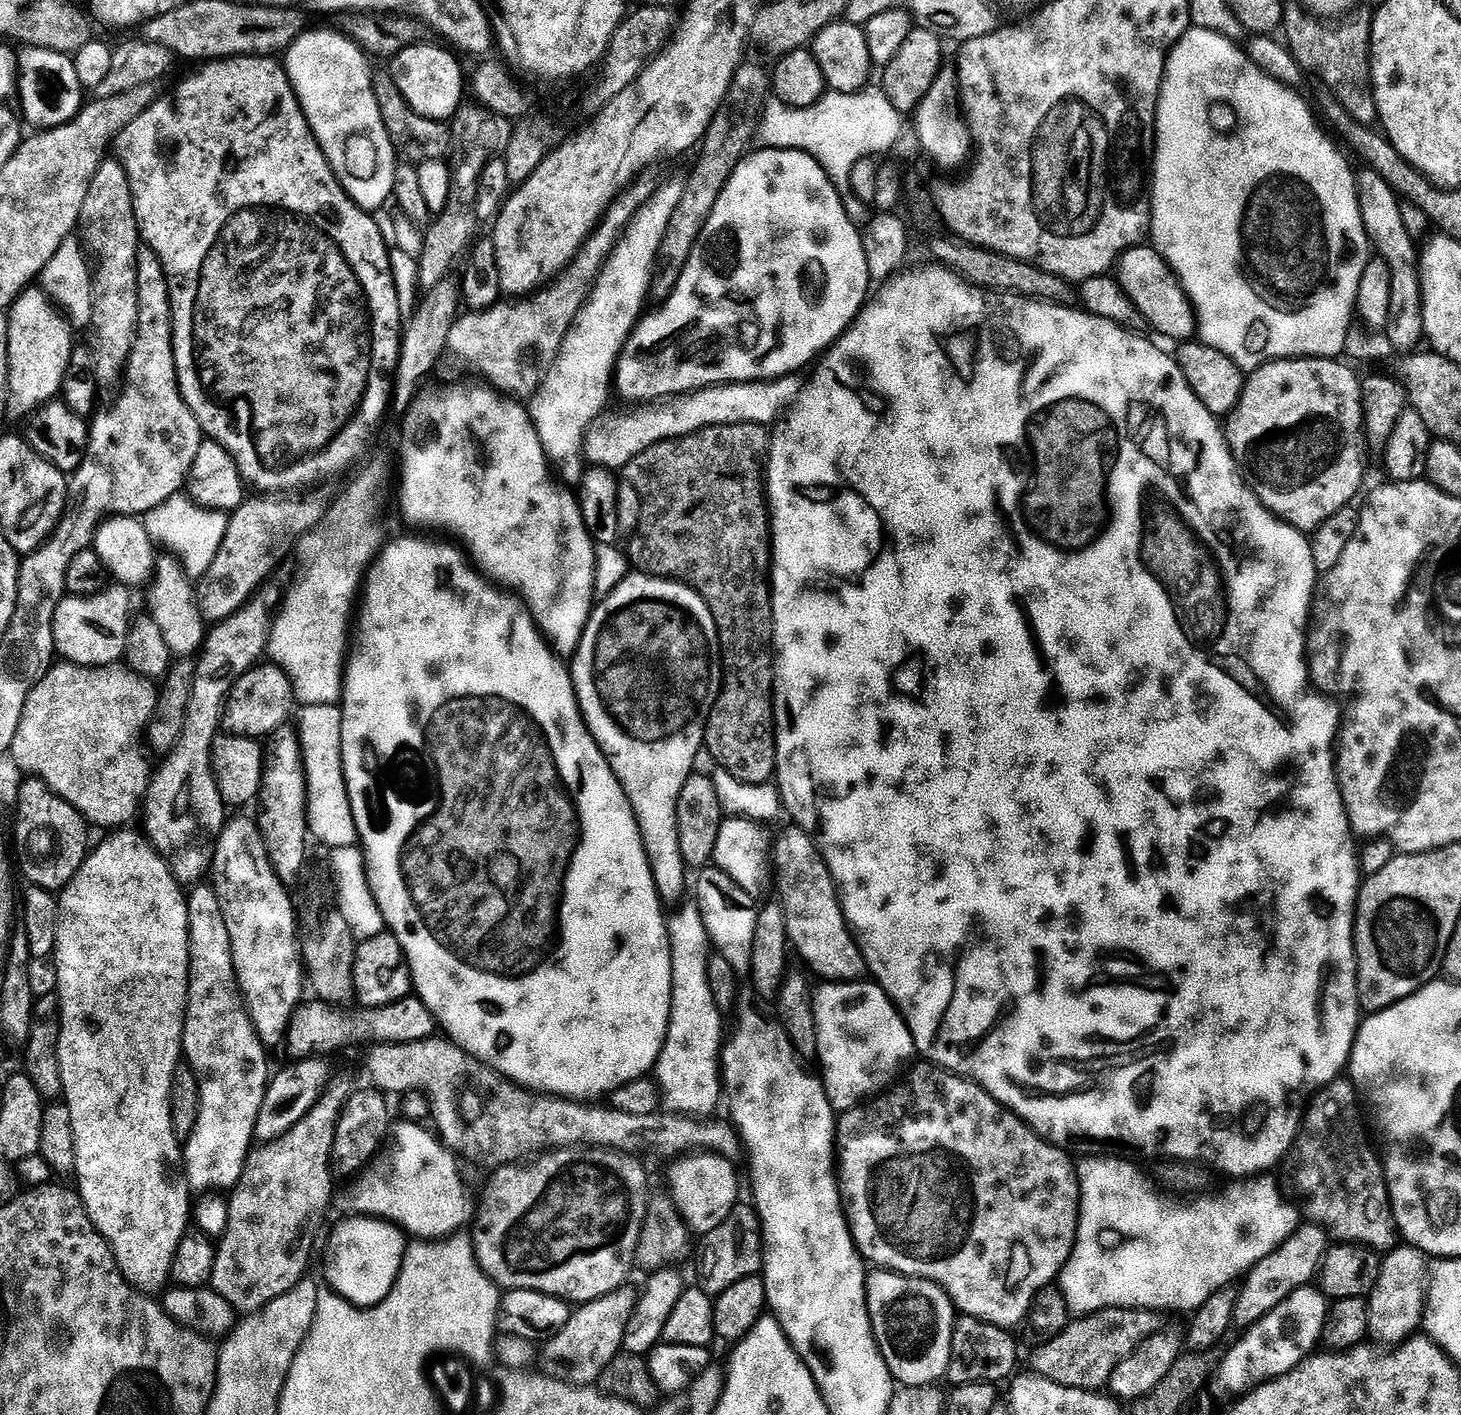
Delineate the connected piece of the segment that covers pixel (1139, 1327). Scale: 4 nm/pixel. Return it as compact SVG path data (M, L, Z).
M1104 1308L1100 1312L1073 1319L1060 1336L1049 1339L1045 1348L1037 1350L1035 1367L1046 1370L1051 1380L1068 1388L1099 1389L1107 1385L1120 1361L1126 1359L1142 1341L1161 1331L1160 1320L1156 1316L1159 1315L1152 1310Z

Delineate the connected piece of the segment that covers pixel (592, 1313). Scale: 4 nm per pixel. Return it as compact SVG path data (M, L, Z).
M625 1286L602 1298L591 1300L589 1304L579 1305L573 1311L570 1322L566 1322L562 1330L551 1333L543 1341L544 1348L542 1344L538 1352L538 1364L543 1375L552 1376L556 1380L566 1380L570 1384L595 1385L606 1366L614 1357L620 1355L624 1347L626 1322L630 1322L634 1314L637 1299L637 1289Z

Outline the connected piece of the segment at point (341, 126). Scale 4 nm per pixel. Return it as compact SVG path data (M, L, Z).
M332 28L305 30L289 46L282 63L300 100L300 109L308 119L324 157L348 191L348 197L359 208L373 210L393 199L398 153L378 106L373 61L369 53L351 35L348 36Z

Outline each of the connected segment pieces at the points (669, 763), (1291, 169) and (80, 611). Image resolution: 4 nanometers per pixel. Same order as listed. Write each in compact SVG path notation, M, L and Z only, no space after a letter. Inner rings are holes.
M639 570L630 572L607 596L603 597L593 607L592 617L588 620L586 630L582 634L580 644L576 647L571 660L572 684L576 688L576 700L580 703L580 712L584 715L584 722L588 725L588 731L591 732L600 749L604 751L610 766L614 770L614 774L620 779L621 786L624 787L624 793L628 795L628 800L632 803L636 820L640 823L640 833L644 838L644 849L648 851L648 860L652 863L656 889L660 892L661 897L664 898L680 896L684 892L686 865L682 858L682 850L678 846L678 814L676 813L678 810L678 794L682 794L682 786L686 786L686 782L694 775L695 768L692 767L695 766L700 752L702 756L702 749L705 747L704 735L708 729L708 719L710 718L712 707L719 700L725 677L724 653L720 643L720 634L716 631L716 619L713 616L713 612L709 610L708 601L701 598L688 584L684 584L673 577L653 576Z
M1193 26L1168 53L1164 79L1158 84L1158 99L1155 101L1156 165L1153 163L1150 168L1150 244L1171 264L1172 271L1180 279L1180 285L1192 303L1192 309L1196 312L1199 343L1214 346L1214 350L1222 350L1222 354L1229 356L1238 367L1245 370L1255 370L1270 360L1339 357L1347 346L1350 324L1354 322L1359 282L1370 259L1370 243L1359 212L1359 198L1356 197L1357 173L1316 125L1304 99L1301 93L1266 75L1239 43L1232 43L1222 34Z
M116 586L113 592L108 591L101 590L95 596L69 595L60 601L60 608L54 614L55 648L59 657L69 663L94 668L112 666L125 659L130 631L128 615L132 612L132 600L128 597L129 589L127 587Z

